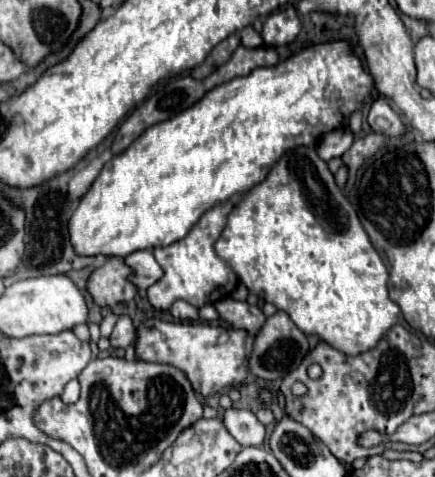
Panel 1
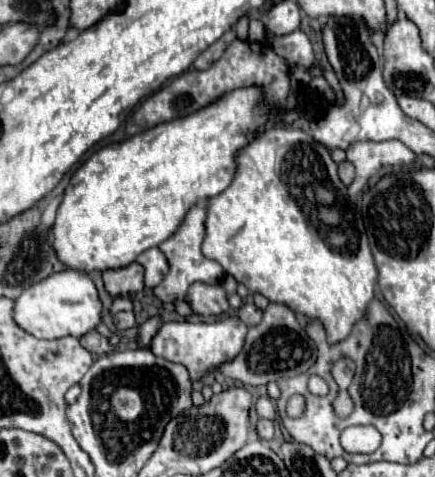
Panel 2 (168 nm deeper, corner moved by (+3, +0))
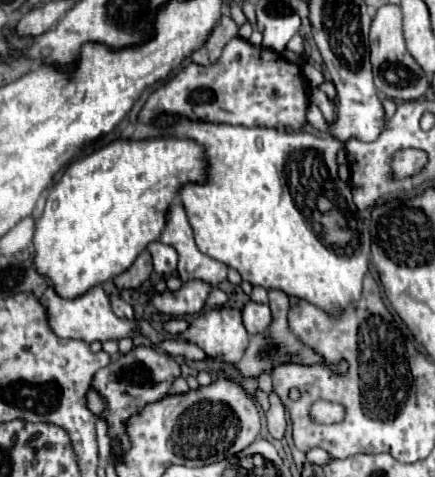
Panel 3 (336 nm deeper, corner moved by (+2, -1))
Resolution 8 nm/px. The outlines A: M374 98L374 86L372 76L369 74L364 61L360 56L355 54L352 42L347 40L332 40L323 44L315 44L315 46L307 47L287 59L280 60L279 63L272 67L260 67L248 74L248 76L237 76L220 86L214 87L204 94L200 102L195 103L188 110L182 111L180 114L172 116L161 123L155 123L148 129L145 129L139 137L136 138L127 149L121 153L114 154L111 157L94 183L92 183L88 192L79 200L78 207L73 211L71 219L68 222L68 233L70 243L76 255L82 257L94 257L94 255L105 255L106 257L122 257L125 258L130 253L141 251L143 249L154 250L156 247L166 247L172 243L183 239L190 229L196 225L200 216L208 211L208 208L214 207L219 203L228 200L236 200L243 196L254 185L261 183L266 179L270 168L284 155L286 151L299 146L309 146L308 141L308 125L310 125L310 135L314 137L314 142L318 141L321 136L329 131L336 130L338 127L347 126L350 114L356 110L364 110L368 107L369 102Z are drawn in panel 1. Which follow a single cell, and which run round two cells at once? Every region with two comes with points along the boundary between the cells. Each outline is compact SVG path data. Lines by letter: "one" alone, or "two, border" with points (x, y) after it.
A: one

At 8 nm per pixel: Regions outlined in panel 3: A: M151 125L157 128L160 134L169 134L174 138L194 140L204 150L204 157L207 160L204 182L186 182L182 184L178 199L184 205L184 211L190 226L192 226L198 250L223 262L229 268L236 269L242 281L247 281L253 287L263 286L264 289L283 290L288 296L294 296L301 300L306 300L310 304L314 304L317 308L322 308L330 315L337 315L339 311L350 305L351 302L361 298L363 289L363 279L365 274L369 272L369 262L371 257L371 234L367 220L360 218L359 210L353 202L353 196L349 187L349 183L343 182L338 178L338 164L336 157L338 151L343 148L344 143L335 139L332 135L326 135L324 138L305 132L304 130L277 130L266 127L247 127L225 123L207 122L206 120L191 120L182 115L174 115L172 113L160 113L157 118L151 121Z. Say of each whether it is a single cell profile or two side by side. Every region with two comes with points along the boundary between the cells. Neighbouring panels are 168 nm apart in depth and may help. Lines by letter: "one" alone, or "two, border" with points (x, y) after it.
A: one

